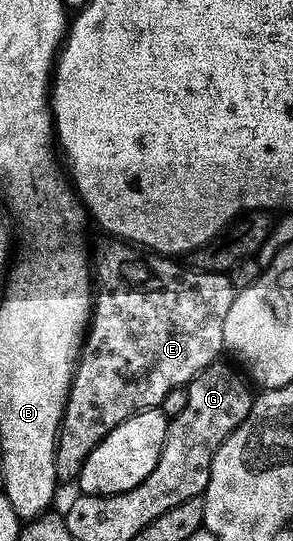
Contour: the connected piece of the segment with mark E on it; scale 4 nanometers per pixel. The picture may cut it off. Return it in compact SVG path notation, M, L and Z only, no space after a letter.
M126 241L107 242L111 243L93 255L91 317L55 441L55 478L60 484L78 480L85 457L121 421L138 411L159 407L165 401L165 393L186 387L220 358L224 350L225 317L237 294L230 274L182 267L179 264L182 262L174 258L144 253Z

